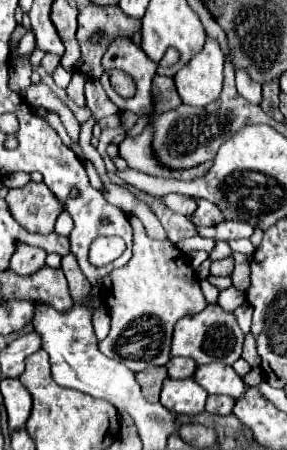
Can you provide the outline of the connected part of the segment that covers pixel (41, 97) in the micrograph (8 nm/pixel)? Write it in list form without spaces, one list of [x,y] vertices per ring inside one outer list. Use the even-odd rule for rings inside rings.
[[[45,83],[31,85],[31,87],[27,89],[25,99],[27,99],[27,103],[33,105],[33,107],[39,107],[39,105],[41,105],[41,107],[45,107],[45,109],[49,109],[49,111],[55,111],[55,113],[59,115],[59,119],[63,121],[63,125],[65,129],[67,129],[69,137],[71,137],[73,141],[77,141],[77,137],[79,137],[79,121],[75,119],[75,115],[71,113],[71,109],[69,109]]]

